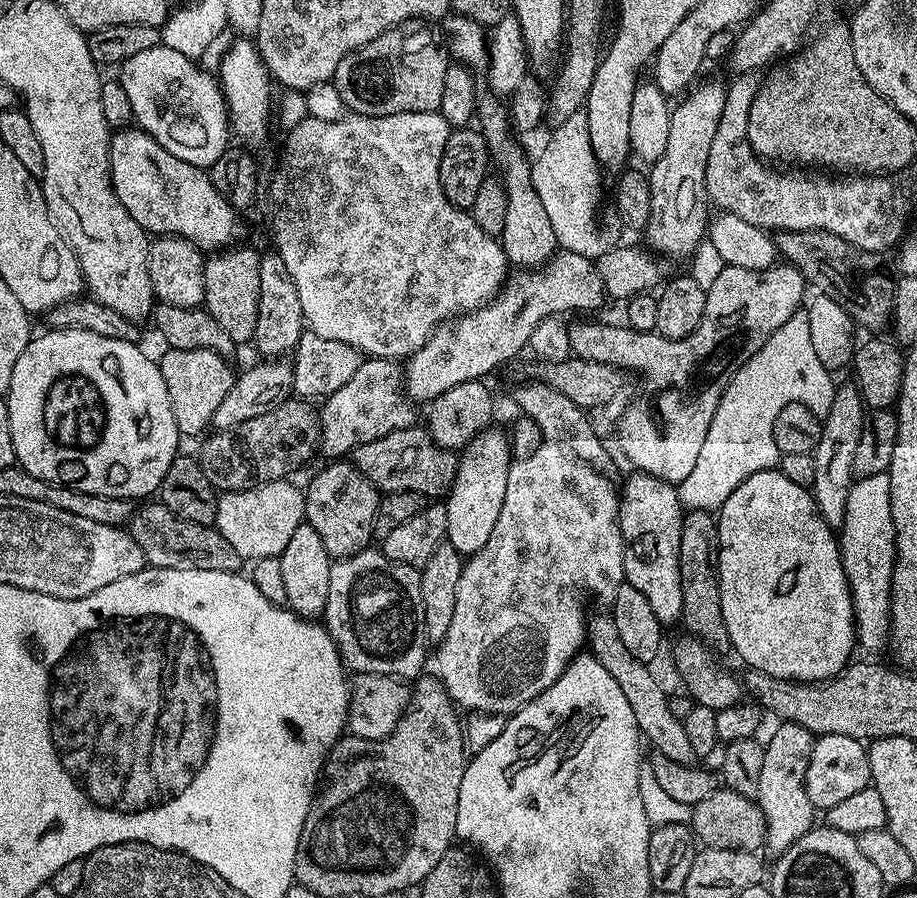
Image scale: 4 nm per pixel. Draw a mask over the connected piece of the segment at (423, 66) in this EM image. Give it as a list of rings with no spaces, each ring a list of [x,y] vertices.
[[[420,26],[386,30],[374,42],[346,54],[338,62],[334,83],[349,113],[358,116],[393,116],[411,112],[435,112],[442,102],[442,81],[450,57],[441,41],[428,40]]]

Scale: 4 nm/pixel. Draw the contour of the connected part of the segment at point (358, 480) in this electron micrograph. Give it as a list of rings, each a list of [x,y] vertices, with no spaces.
[[[328,462],[328,465],[309,482],[308,488],[306,487],[306,491],[304,492],[304,520],[310,526],[314,526],[314,531],[318,533],[318,538],[322,538],[322,546],[326,546],[329,556],[333,558],[352,556],[355,552],[360,552],[363,548],[369,547],[369,545],[373,543],[372,523],[374,522],[376,511],[380,505],[380,498],[381,493],[357,470],[355,464],[351,462]]]

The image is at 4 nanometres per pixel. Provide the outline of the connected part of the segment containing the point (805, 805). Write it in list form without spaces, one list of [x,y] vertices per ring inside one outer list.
[[[797,724],[775,725],[772,737],[764,744],[762,758],[762,774],[758,774],[758,794],[755,801],[759,804],[764,821],[766,834],[764,843],[767,851],[779,854],[794,846],[798,838],[802,838],[813,828],[817,809],[813,808],[806,794],[806,766],[810,766],[810,750],[812,749],[813,733]]]

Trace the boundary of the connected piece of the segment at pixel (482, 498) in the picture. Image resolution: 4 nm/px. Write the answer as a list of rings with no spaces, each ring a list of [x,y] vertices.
[[[489,426],[479,432],[472,441],[459,453],[456,465],[456,477],[451,488],[446,493],[448,505],[448,534],[447,543],[454,546],[461,556],[467,558],[473,556],[490,538],[494,530],[494,522],[498,522],[498,513],[502,511],[502,498],[506,498],[506,478],[510,474],[512,465],[512,452],[508,448],[508,433],[502,427]]]

